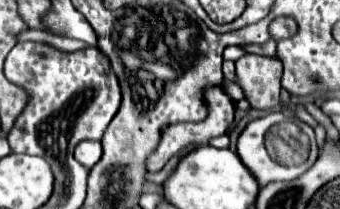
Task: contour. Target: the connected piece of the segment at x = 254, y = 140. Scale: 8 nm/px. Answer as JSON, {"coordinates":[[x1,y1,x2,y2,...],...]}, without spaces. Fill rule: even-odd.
{"coordinates":[[268,112,264,118,252,120,242,130,242,134,238,136,238,142,236,142,236,154,238,154,238,158,252,172,252,176,256,178,256,182,258,182,260,188,264,188,264,184,270,184,270,182,282,182,282,180,290,182,290,180,296,180,318,158,318,154,316,154,316,142,310,148,308,160,302,162,302,164,298,164,298,166,294,166,294,168,286,168,286,166,274,162,268,156,268,152,264,148,264,134,266,134,266,130,272,124,282,122,282,120,284,120,282,112]]}

